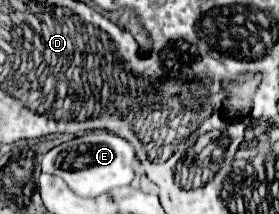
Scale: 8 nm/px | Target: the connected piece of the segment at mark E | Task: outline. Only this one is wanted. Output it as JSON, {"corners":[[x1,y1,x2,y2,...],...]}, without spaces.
{"corners":[[95,132,87,136,79,136,65,144,55,146,43,158,43,172,55,174,67,182,67,186,79,196,99,196,105,190,129,186,135,178,135,164,137,156,131,144,115,134,109,132]]}

